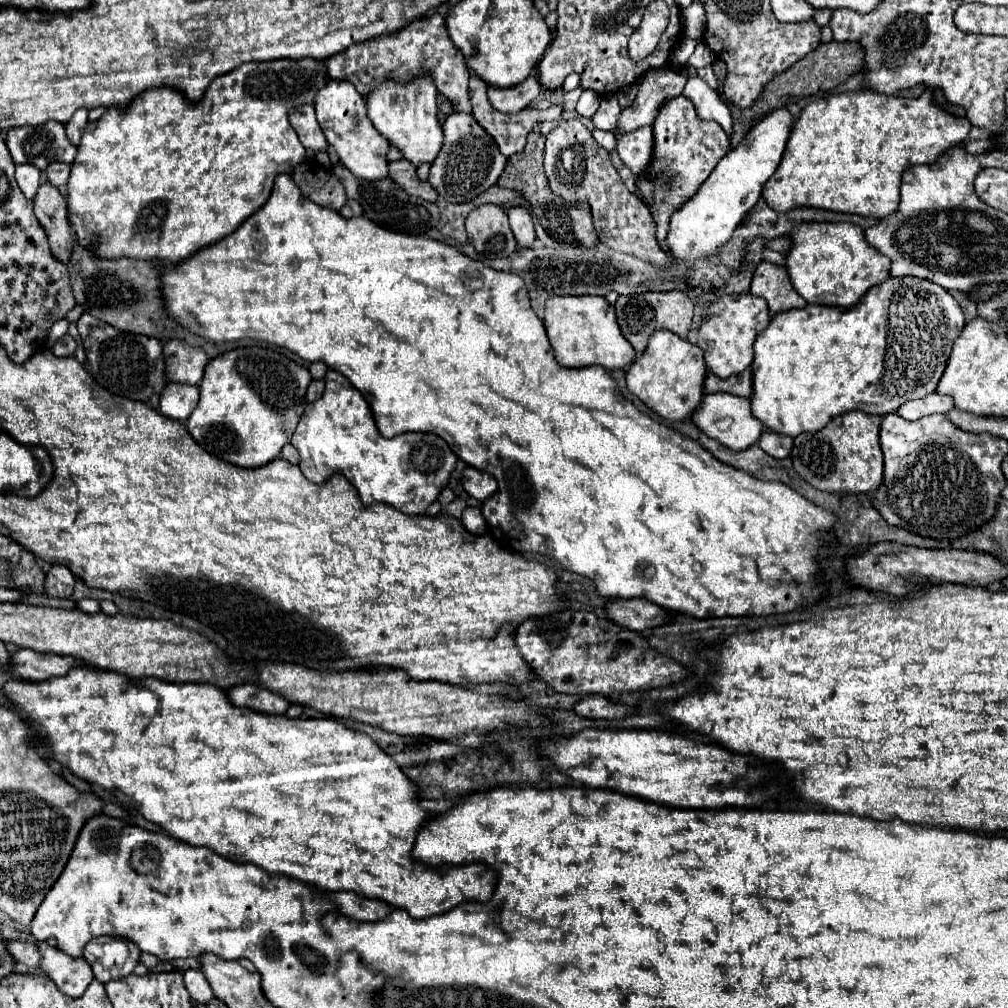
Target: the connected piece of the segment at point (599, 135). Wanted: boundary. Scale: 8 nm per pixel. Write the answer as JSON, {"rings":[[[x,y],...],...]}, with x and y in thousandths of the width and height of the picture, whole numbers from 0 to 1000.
{"rings":[[[588,129],[588,137],[590,137],[598,147],[602,147],[604,151],[608,151],[608,149],[610,149],[610,145],[612,145],[612,139],[610,139],[610,135],[608,135],[606,131]]]}

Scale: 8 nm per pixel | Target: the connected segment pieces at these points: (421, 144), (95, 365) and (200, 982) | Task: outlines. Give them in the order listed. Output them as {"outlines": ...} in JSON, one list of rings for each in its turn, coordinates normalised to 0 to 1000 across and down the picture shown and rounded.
{"outlines":[[[[418,75],[410,83],[398,83],[398,81],[380,81],[366,97],[364,97],[364,109],[370,125],[392,145],[402,159],[406,159],[412,167],[420,161],[428,163],[438,145],[439,145],[439,127],[434,117],[434,105],[432,105],[432,85],[426,75]]],[[[82,312],[76,317],[76,327],[84,343],[88,369],[108,389],[128,395],[128,397],[146,397],[154,389],[166,383],[164,375],[164,355],[162,355],[162,341],[150,333],[136,333],[130,329],[120,329],[106,319],[92,315],[90,312]]],[[[184,962],[182,976],[193,994],[207,994],[211,990],[207,974],[203,972],[201,964],[197,964],[197,962]]]]}

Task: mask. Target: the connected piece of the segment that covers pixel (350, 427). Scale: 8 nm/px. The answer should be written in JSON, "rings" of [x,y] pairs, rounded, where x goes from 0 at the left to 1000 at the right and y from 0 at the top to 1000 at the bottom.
{"rings":[[[326,367],[322,373],[322,389],[316,397],[305,401],[303,411],[289,435],[289,440],[297,446],[299,468],[313,480],[322,480],[330,470],[342,472],[356,488],[360,500],[382,498],[392,502],[402,510],[422,510],[422,506],[434,496],[438,486],[445,480],[445,472],[453,460],[453,452],[443,442],[443,438],[432,431],[404,429],[392,435],[380,435],[372,423],[366,401],[348,379],[334,367]]]}

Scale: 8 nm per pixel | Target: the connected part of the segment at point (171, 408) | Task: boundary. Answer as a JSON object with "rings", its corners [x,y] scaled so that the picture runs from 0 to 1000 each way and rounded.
{"rings":[[[170,379],[160,391],[160,409],[168,415],[184,419],[197,399],[197,385]]]}

